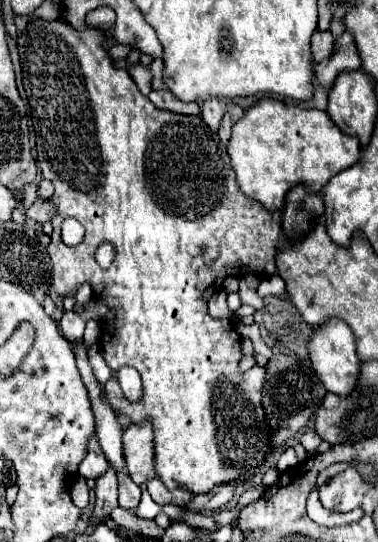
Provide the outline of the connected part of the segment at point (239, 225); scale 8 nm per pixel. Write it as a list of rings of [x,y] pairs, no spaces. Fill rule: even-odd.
[[[30,16],[30,22],[26,26],[24,32],[18,32],[18,50],[20,50],[20,62],[22,62],[22,76],[24,76],[24,90],[28,96],[28,104],[32,110],[32,126],[36,132],[36,148],[38,148],[38,168],[42,172],[42,176],[46,180],[50,180],[54,184],[54,196],[52,196],[52,206],[54,206],[54,218],[50,220],[54,226],[52,232],[52,240],[48,244],[48,256],[52,260],[52,272],[50,272],[50,290],[56,292],[60,298],[64,296],[72,296],[76,294],[84,284],[90,284],[94,296],[98,300],[102,300],[104,304],[108,304],[108,314],[100,320],[100,328],[102,328],[102,338],[100,338],[100,352],[106,360],[106,364],[112,370],[112,378],[106,382],[104,390],[112,402],[112,406],[120,412],[124,412],[126,416],[132,418],[134,424],[152,422],[154,428],[154,446],[156,446],[156,474],[158,478],[172,490],[172,488],[184,488],[190,490],[192,494],[204,494],[208,492],[212,486],[222,484],[222,482],[232,482],[232,480],[246,480],[252,470],[256,466],[262,466],[266,462],[266,452],[270,448],[270,440],[268,440],[268,424],[266,424],[266,416],[262,410],[262,402],[260,402],[260,392],[262,392],[262,384],[264,384],[266,369],[260,366],[254,366],[244,374],[239,372],[238,362],[242,358],[240,354],[240,334],[234,330],[232,322],[226,318],[212,318],[208,314],[206,302],[212,294],[216,294],[218,290],[222,290],[222,282],[228,276],[246,276],[246,274],[260,274],[264,278],[276,274],[276,264],[274,264],[274,252],[276,246],[280,242],[280,232],[282,232],[282,216],[280,212],[270,212],[266,210],[260,202],[254,202],[252,198],[248,198],[246,194],[242,194],[242,190],[238,188],[236,182],[236,174],[232,170],[230,164],[230,156],[226,152],[226,146],[222,146],[218,134],[212,130],[208,130],[208,126],[204,124],[204,120],[200,116],[182,116],[176,112],[166,112],[160,110],[156,106],[152,106],[152,102],[138,90],[136,82],[130,78],[128,70],[124,68],[116,68],[114,60],[108,52],[108,48],[104,48],[106,44],[106,32],[100,28],[92,28],[88,26],[84,32],[74,30],[68,22],[64,20],[44,20],[38,16]],[[64,218],[76,218],[84,228],[86,228],[86,236],[82,240],[82,244],[78,246],[66,246],[62,242],[60,236],[60,226],[64,222]],[[104,242],[110,242],[116,250],[114,262],[108,270],[100,268],[98,262],[94,260],[96,248]],[[120,366],[134,366],[140,376],[142,376],[142,384],[144,384],[144,396],[136,402],[130,402],[124,398],[120,384],[116,380],[116,372]]]

